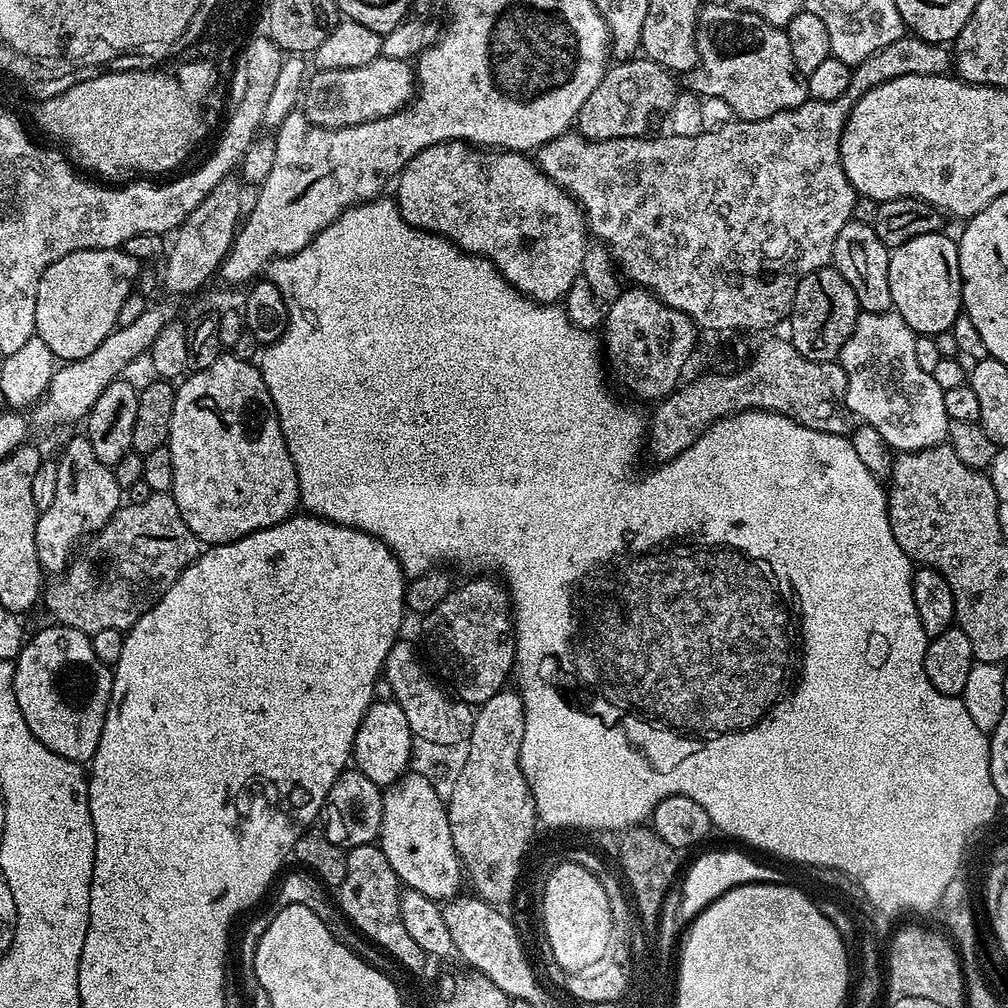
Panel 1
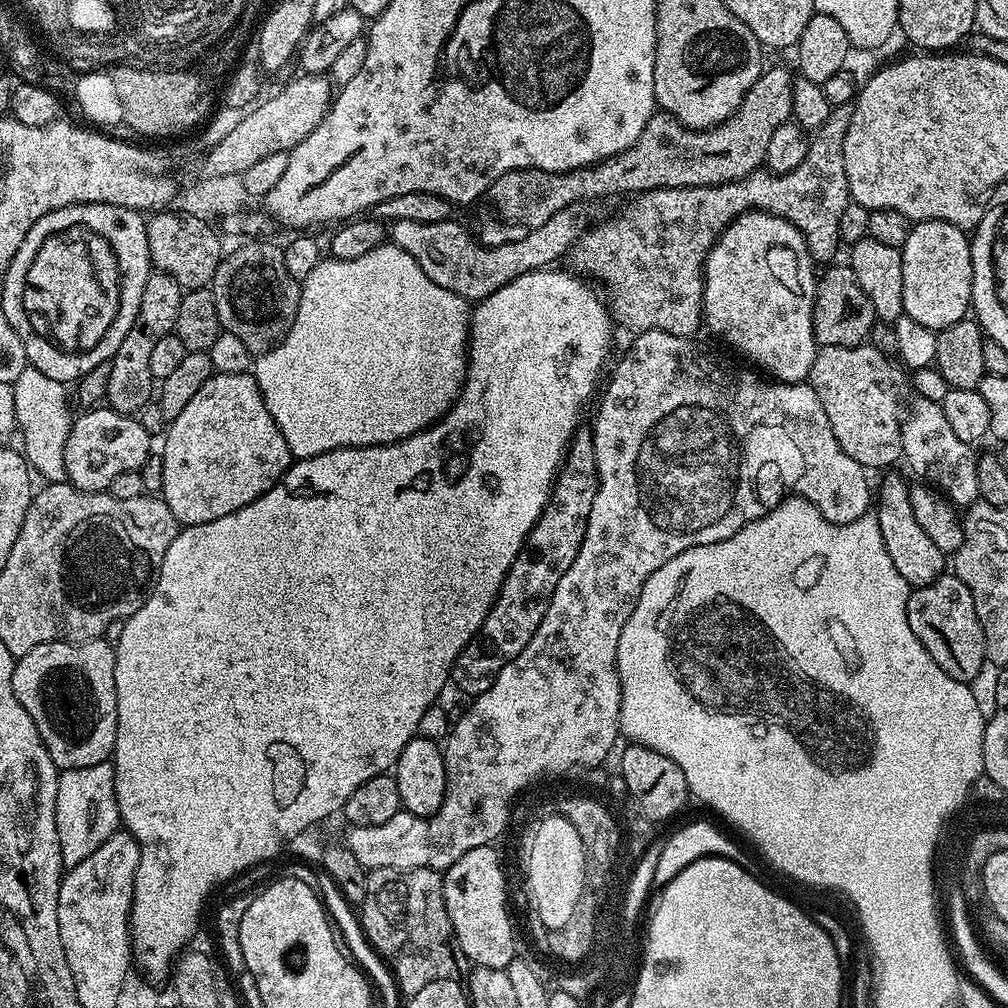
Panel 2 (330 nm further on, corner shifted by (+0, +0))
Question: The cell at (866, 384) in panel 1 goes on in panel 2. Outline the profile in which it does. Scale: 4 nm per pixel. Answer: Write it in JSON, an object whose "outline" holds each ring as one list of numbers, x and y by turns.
{"outline":[[917,399,912,413,907,413,900,426,900,437,904,447,903,459,917,472,921,481,935,486,947,494,952,503,957,506,967,506,980,500,978,490,978,474,976,461,978,459,973,445,962,442,962,438,954,435,950,422,946,422,946,414,940,404,929,400]]}

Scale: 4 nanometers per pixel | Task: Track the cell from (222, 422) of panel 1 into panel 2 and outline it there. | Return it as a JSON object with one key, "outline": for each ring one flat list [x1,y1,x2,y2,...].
{"outline":[[251,371,242,374,213,374,202,390,190,398,186,410,182,410,182,414,178,414,178,418,167,425,162,443,162,499,168,503,181,526,214,522,214,518,226,518,226,514,242,510,242,506,254,502,254,498,273,488,284,477,284,471,294,463,290,446,286,446,286,438,282,438,270,410,266,410,266,402]]}

